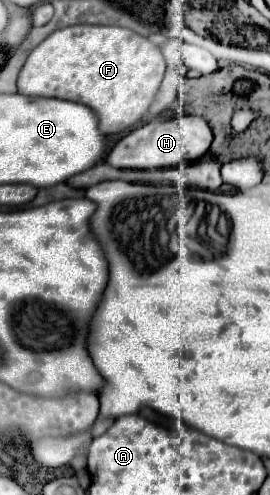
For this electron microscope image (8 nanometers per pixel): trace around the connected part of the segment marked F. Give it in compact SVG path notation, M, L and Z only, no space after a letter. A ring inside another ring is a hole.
M70 25L56 29L28 55L18 75L18 93L30 97L54 97L90 107L98 115L104 135L122 133L136 125L166 73L160 49L146 37L114 25Z

